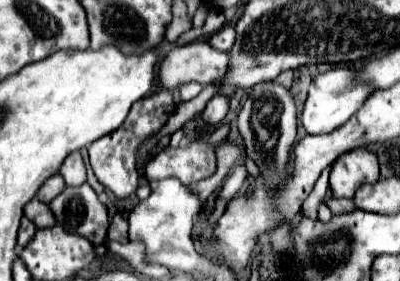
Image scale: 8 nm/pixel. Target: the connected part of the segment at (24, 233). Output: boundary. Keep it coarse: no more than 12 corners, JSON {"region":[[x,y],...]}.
{"region":[[27,217],[21,219],[17,243],[21,247],[35,235],[35,227]]}

